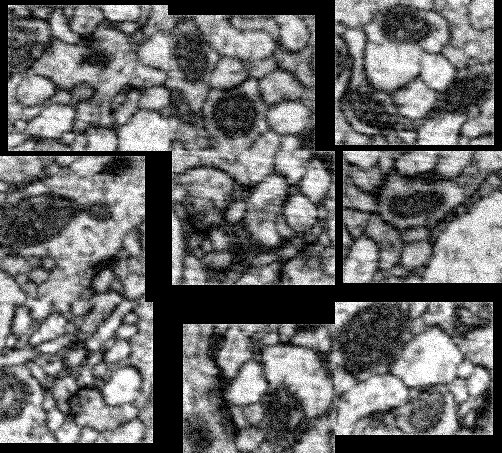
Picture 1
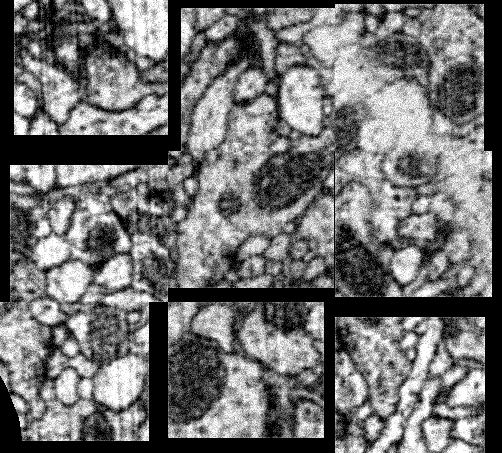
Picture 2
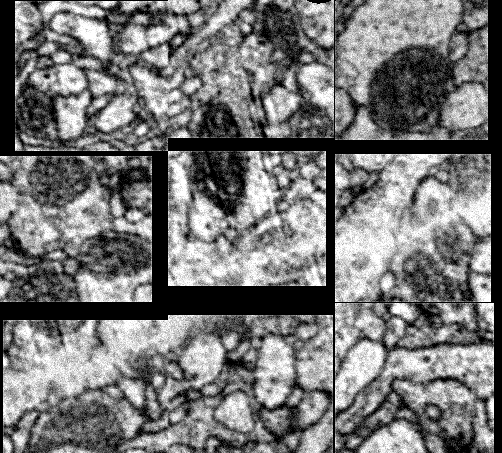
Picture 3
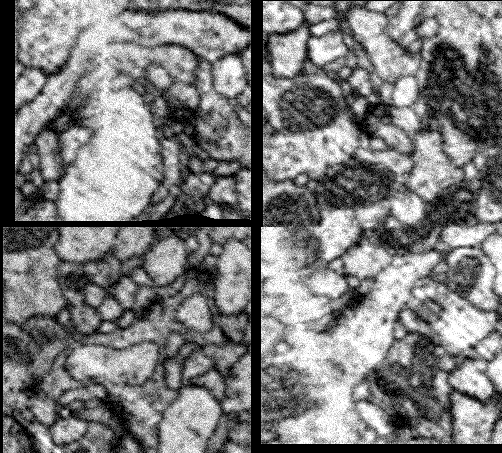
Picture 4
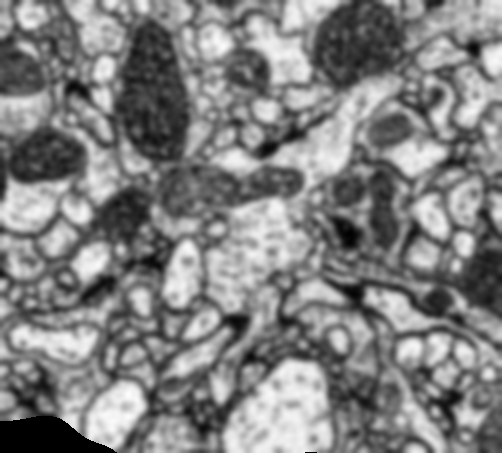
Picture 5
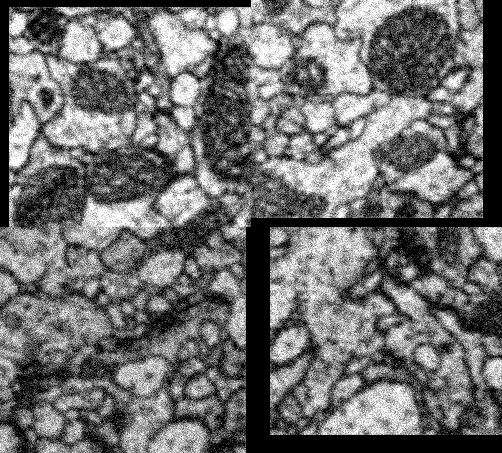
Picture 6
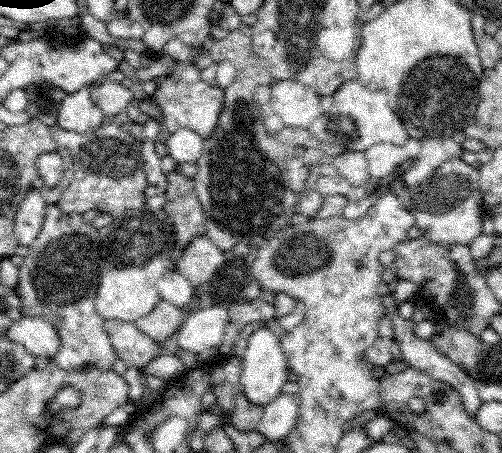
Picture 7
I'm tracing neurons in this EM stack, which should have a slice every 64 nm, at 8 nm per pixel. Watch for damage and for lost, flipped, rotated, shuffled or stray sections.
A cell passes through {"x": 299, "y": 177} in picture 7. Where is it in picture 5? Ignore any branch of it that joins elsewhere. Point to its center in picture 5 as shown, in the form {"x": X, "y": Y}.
{"x": 204, "y": 104}

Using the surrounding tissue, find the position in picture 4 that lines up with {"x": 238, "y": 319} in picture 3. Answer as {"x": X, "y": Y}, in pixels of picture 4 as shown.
{"x": 460, "y": 224}

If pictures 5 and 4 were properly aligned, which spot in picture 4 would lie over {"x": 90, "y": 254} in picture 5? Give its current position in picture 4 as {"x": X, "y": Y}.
{"x": 167, "y": 253}

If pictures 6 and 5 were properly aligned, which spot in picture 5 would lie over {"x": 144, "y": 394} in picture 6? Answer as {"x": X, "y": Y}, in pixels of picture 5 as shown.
{"x": 78, "y": 363}

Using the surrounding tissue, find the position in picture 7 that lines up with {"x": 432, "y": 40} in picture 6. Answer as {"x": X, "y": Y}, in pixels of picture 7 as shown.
{"x": 458, "y": 79}

